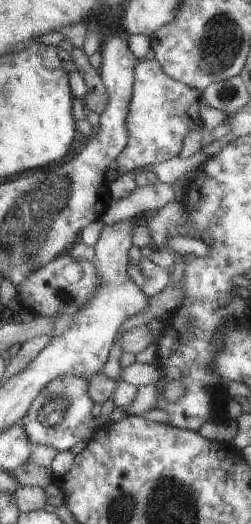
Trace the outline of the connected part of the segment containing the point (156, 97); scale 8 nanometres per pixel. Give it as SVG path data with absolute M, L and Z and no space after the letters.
M141 58L134 68L134 86L128 106L128 116L126 116L126 132L128 132L128 142L122 152L113 160L116 164L115 170L118 174L126 174L139 169L149 169L155 164L164 162L178 156L182 150L184 138L193 129L203 130L204 124L198 116L198 108L203 102L204 94L199 89L194 89L184 83L178 82L166 76L160 63L156 60Z

